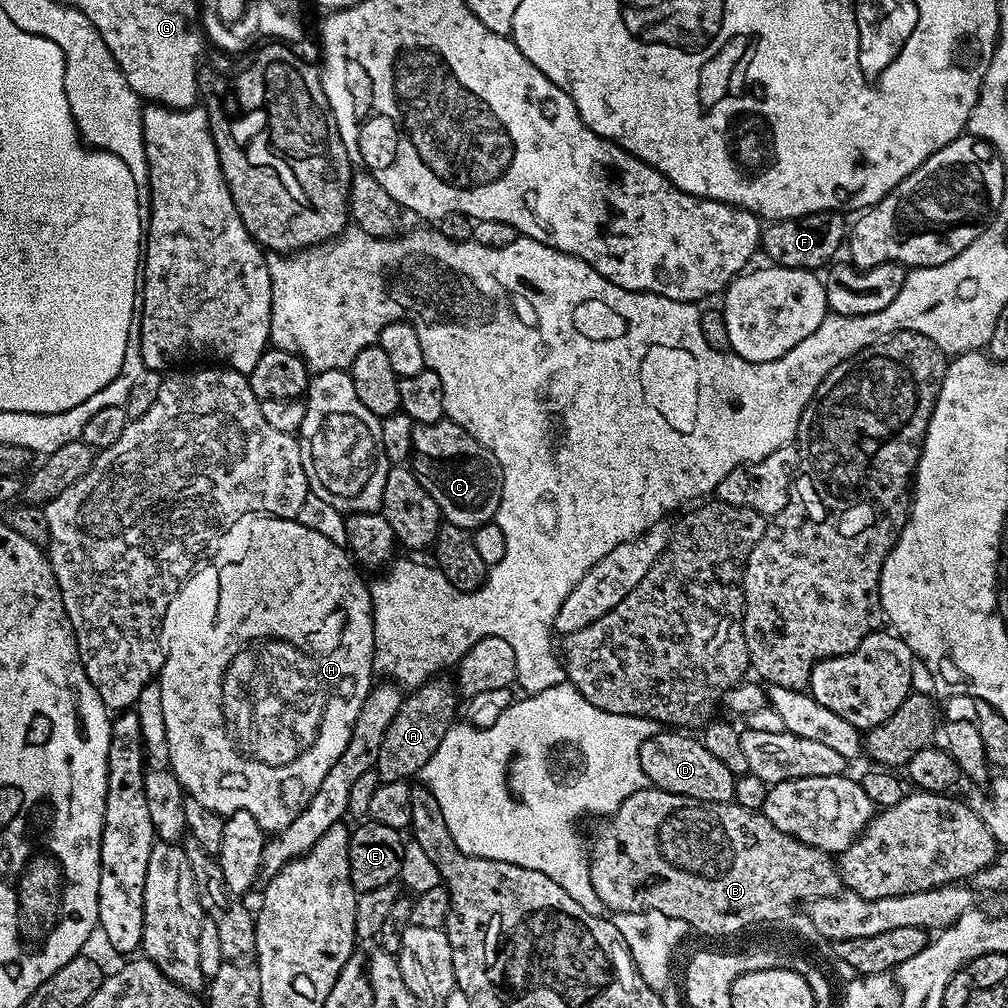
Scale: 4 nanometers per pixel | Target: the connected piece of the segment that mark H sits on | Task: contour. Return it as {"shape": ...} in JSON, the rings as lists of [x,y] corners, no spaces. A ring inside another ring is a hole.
{"shape":[[[260,514],[252,522],[252,533],[248,536],[248,549],[245,550],[244,557],[237,564],[224,564],[221,566],[220,572],[216,568],[208,568],[205,572],[203,570],[197,571],[180,585],[178,594],[174,594],[174,598],[164,615],[162,639],[166,645],[166,651],[164,654],[164,665],[160,667],[158,683],[162,690],[162,714],[166,718],[166,742],[170,746],[168,763],[170,771],[176,775],[178,782],[184,787],[185,793],[194,797],[198,802],[202,802],[202,806],[206,806],[206,810],[214,810],[222,817],[234,814],[238,810],[246,810],[250,814],[254,814],[254,818],[258,818],[258,826],[262,826],[265,833],[279,834],[283,828],[290,826],[290,822],[294,822],[294,818],[298,818],[298,814],[302,814],[302,810],[308,808],[308,803],[312,801],[314,794],[322,786],[322,778],[326,778],[326,774],[330,774],[330,766],[334,766],[334,762],[338,762],[338,758],[342,758],[342,754],[352,737],[358,714],[362,710],[362,702],[366,702],[368,693],[374,687],[374,679],[372,680],[372,676],[374,677],[374,669],[372,667],[372,655],[374,654],[372,594],[366,580],[364,584],[363,578],[360,577],[361,569],[354,563],[351,555],[341,545],[330,542],[330,538],[326,538],[323,534],[318,534],[318,530],[310,530],[310,526],[302,526],[294,518],[284,520],[280,516]]]}

